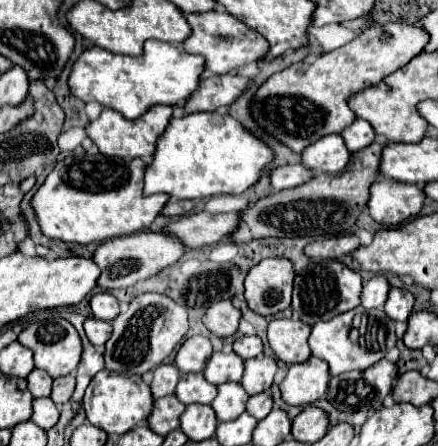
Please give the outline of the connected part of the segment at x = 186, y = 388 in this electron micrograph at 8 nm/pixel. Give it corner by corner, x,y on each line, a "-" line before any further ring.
186,373
178,381
176,397
184,405
192,405
192,403
212,403
214,397
216,397
216,387
212,383
208,383
202,373

